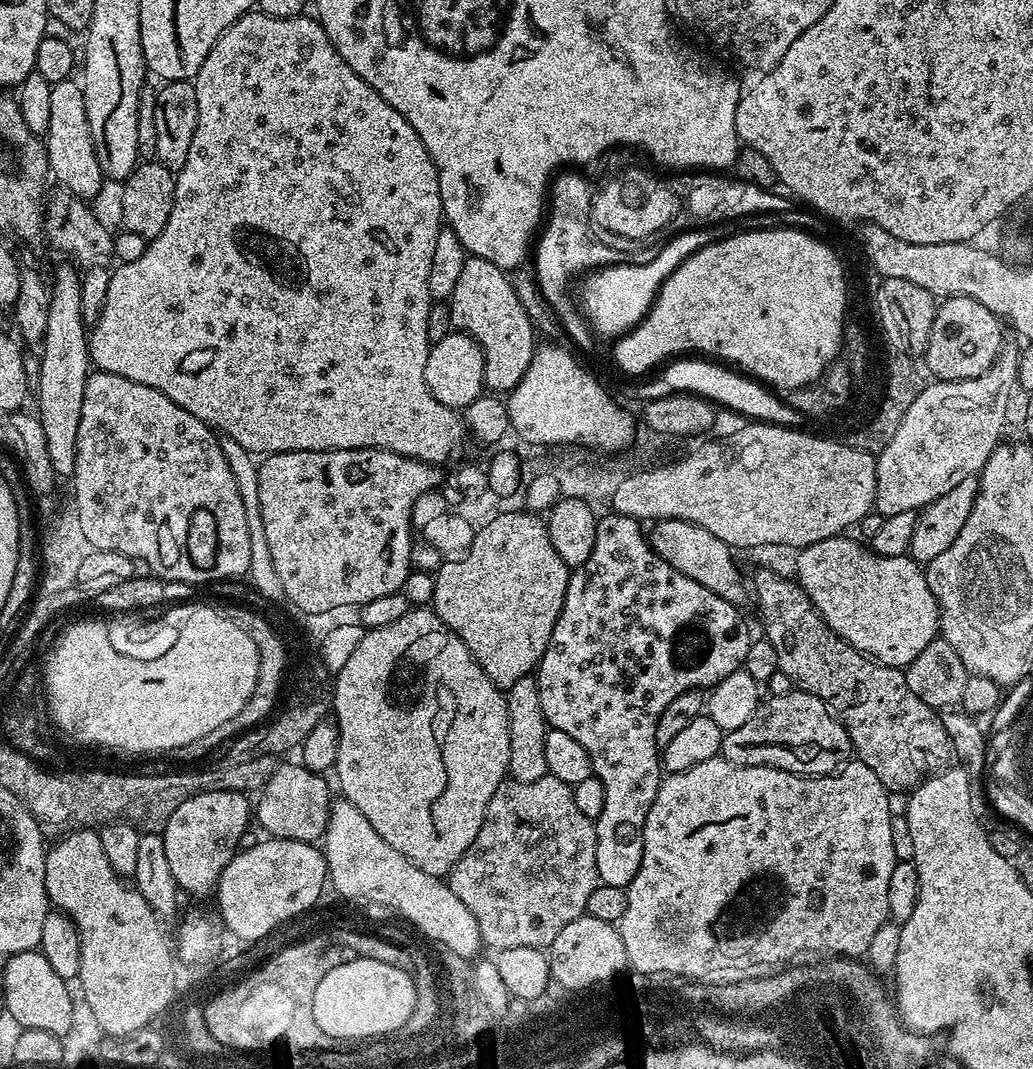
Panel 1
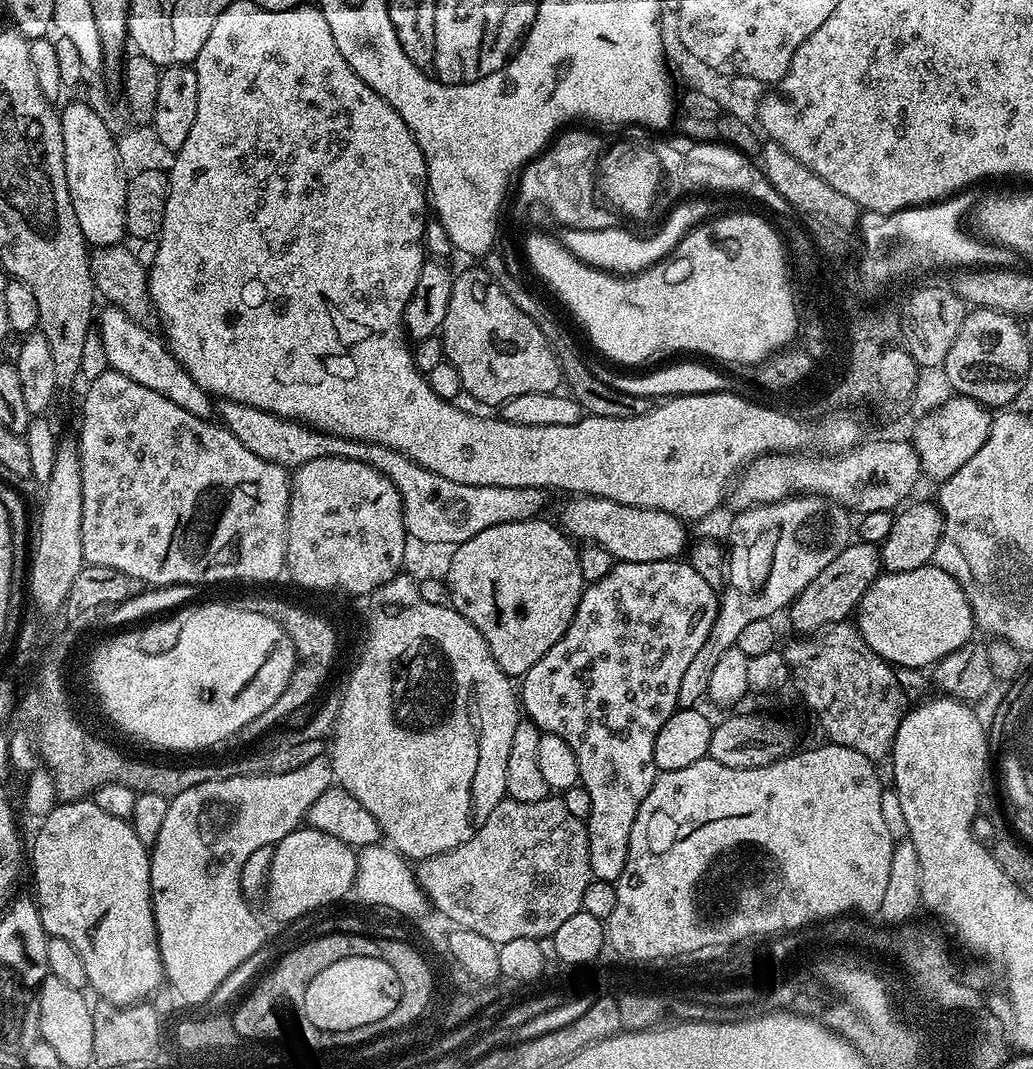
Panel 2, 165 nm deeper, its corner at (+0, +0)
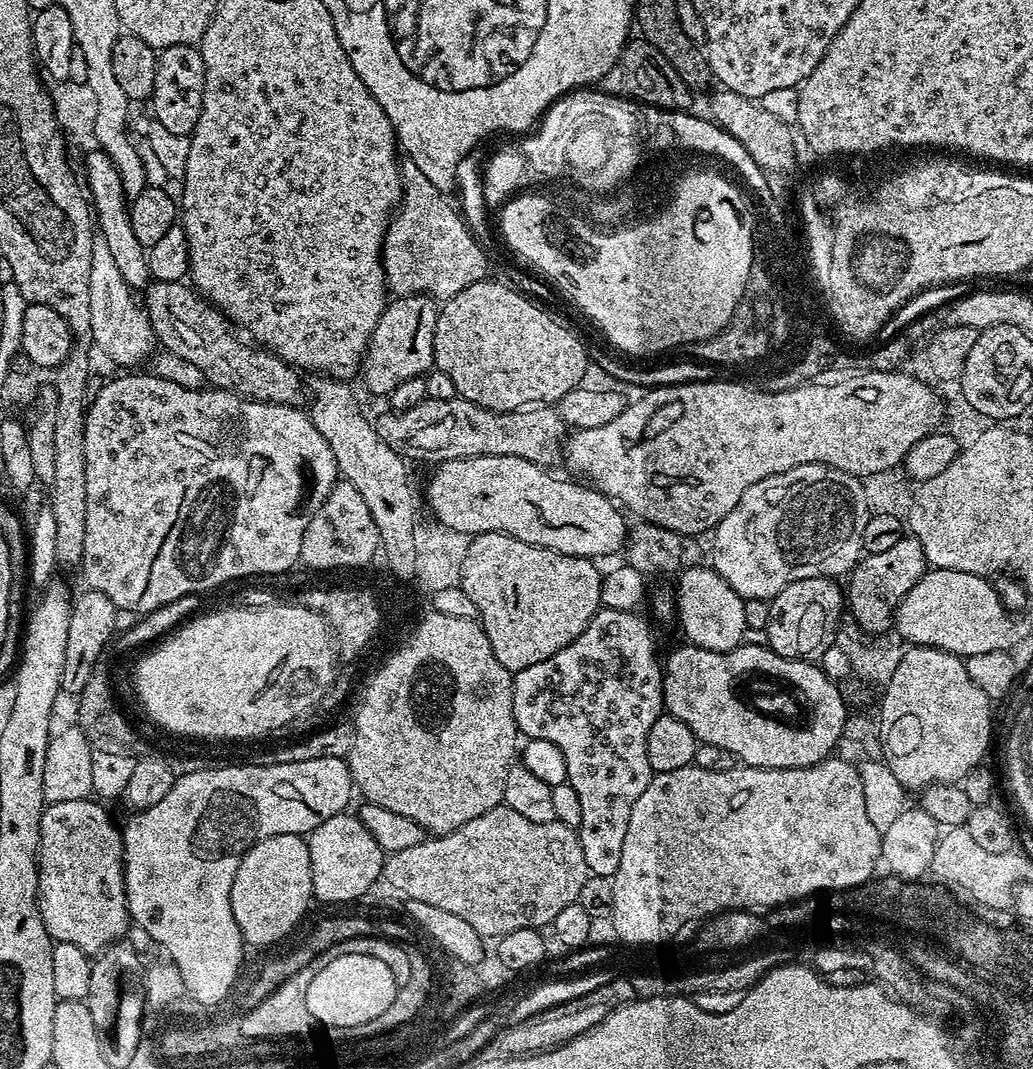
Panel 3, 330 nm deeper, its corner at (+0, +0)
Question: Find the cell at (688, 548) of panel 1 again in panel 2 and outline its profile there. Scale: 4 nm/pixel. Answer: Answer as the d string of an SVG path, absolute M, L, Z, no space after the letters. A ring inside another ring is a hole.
M576 494L565 500L568 501L560 508L559 527L573 541L604 548L612 555L613 561L662 562L679 557L689 547L685 521L674 514L649 508L631 508L601 496Z

